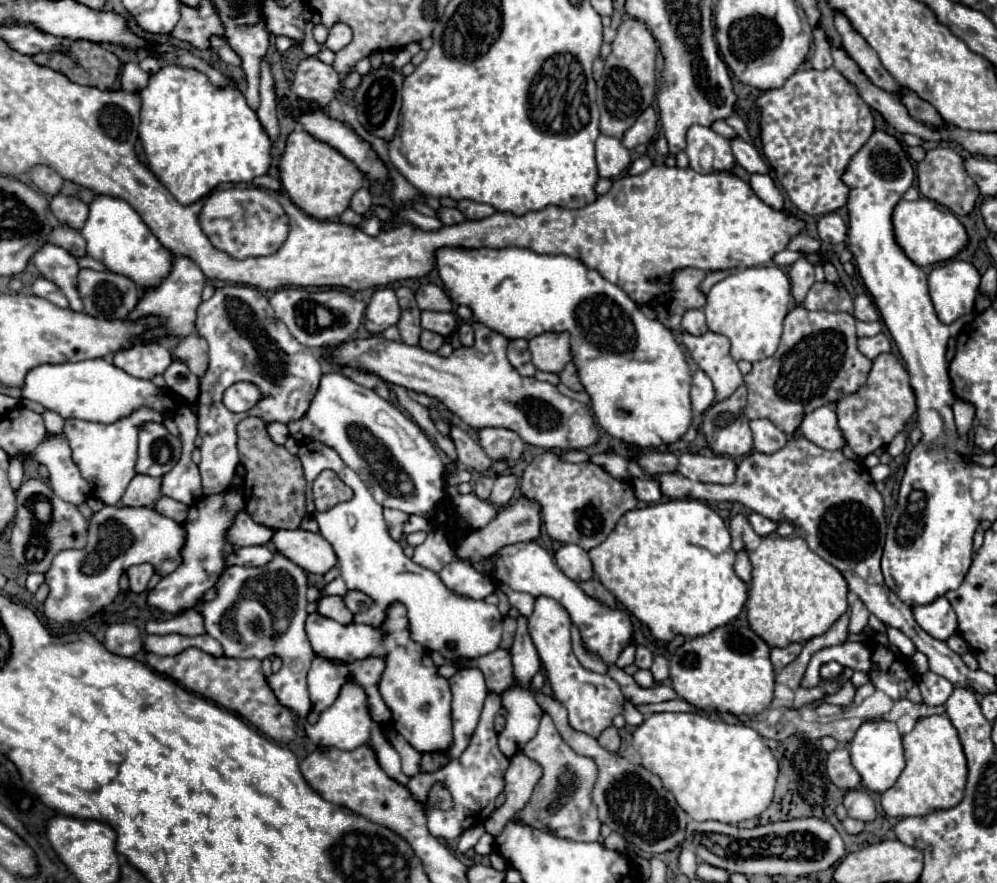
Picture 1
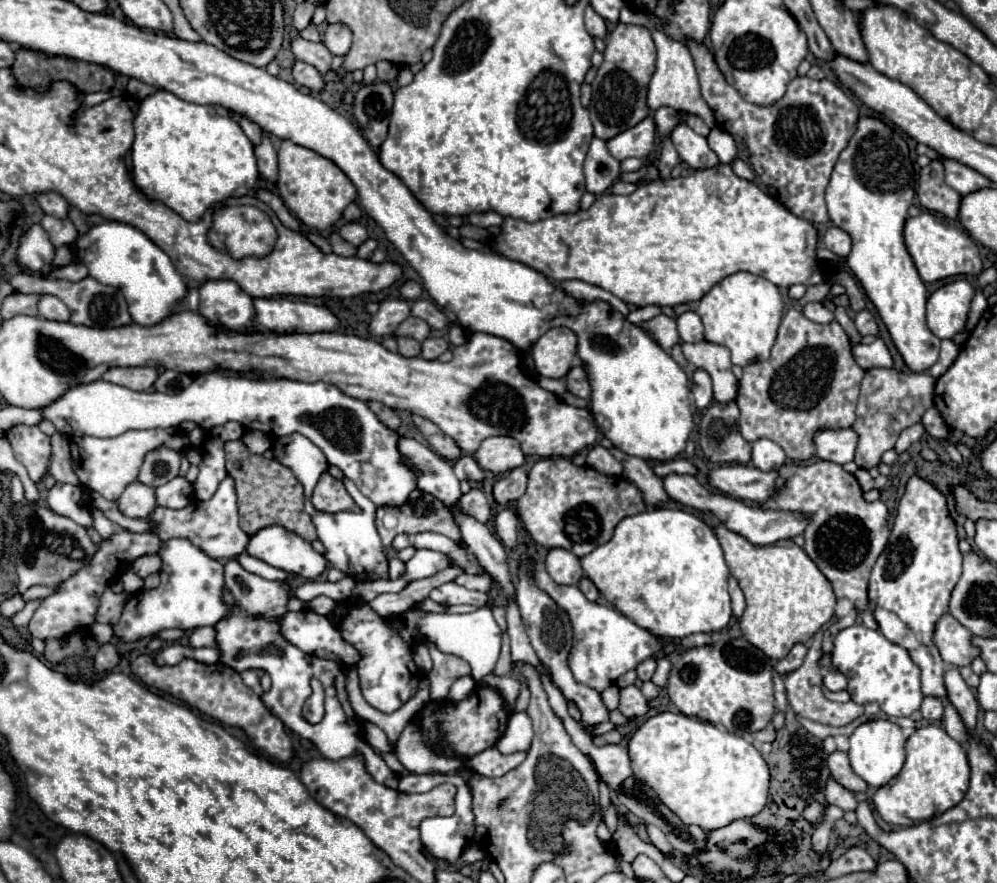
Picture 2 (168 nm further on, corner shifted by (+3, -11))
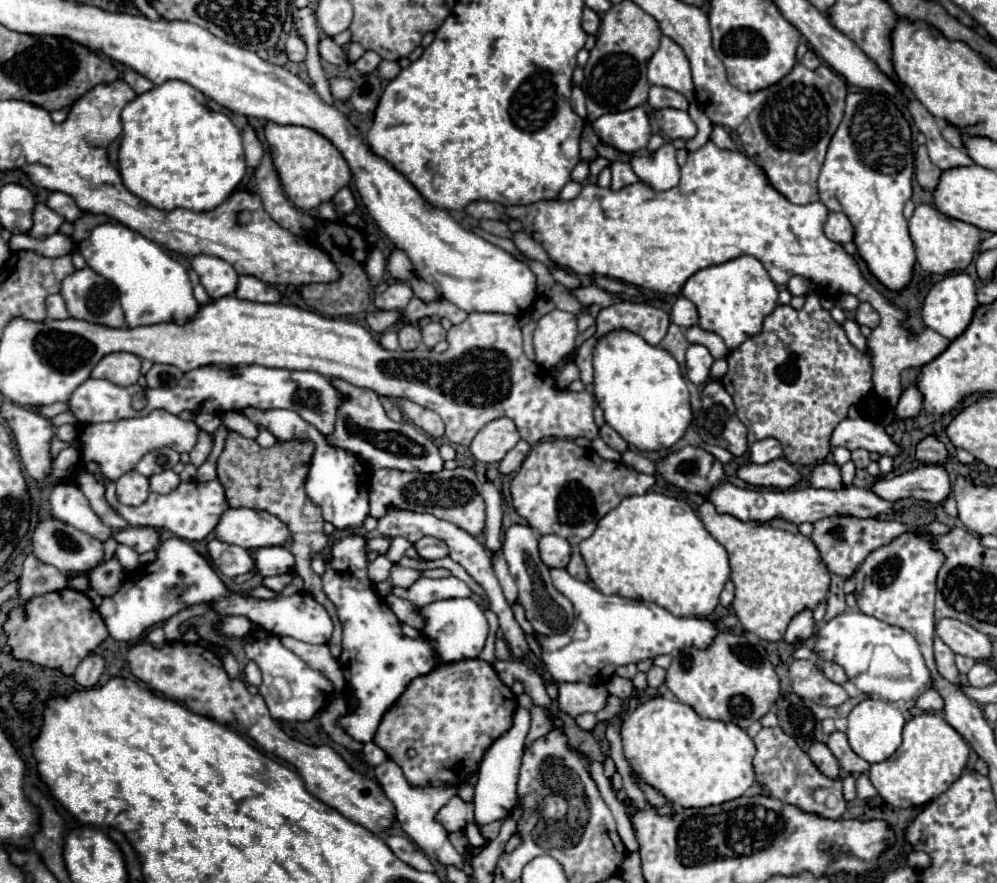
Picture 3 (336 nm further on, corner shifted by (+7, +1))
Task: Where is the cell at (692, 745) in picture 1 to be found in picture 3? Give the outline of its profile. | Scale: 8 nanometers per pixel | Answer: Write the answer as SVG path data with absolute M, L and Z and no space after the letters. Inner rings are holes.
M663 696L637 706L621 726L623 754L635 772L683 808L705 808L743 796L755 782L755 744L737 724L701 718L691 706Z

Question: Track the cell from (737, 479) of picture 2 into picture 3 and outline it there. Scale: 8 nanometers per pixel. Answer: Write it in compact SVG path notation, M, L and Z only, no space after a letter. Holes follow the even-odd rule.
M777 458L767 464L753 464L753 462L743 464L737 468L737 476L751 486L781 488L781 490L791 488L801 478L795 466L791 468L791 464L785 458Z

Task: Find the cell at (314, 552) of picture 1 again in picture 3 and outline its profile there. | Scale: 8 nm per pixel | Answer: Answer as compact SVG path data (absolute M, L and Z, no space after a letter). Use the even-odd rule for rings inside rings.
M229 508L215 530L217 538L247 550L267 546L291 546L293 536L285 522L265 510Z

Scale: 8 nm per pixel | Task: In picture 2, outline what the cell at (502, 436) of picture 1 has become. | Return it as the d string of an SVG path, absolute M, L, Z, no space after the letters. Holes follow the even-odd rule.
M491 436L485 438L479 446L479 450L473 454L477 464L493 474L509 472L523 464L525 456L519 448L519 442L509 436Z

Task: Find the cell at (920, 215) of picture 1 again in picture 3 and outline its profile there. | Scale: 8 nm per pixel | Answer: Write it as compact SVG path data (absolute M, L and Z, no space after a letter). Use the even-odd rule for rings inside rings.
M919 204L915 208L913 216L909 218L909 234L915 244L917 262L929 274L945 274L953 270L963 272L973 262L973 256L981 244L979 228L967 222L949 218L941 214L935 206L929 206L929 204Z

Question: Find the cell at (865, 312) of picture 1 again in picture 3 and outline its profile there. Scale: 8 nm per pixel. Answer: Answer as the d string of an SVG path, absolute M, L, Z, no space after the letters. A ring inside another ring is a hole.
M861 302L859 308L857 308L857 312L855 312L855 320L857 320L859 324L865 324L865 326L869 326L869 328L875 328L877 322L879 322L879 314L873 310L871 304Z

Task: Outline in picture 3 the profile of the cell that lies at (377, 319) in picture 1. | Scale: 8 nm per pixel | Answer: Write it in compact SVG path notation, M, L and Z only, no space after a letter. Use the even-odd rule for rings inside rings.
M393 282L383 294L375 296L373 304L379 310L403 310L413 298L413 290L405 282Z

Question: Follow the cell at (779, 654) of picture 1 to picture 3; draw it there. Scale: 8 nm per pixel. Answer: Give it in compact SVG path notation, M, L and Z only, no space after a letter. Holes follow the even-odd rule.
M803 610L801 614L797 614L789 626L787 626L787 632L785 632L785 642L787 644L801 644L805 642L809 636L813 634L813 612L811 610Z

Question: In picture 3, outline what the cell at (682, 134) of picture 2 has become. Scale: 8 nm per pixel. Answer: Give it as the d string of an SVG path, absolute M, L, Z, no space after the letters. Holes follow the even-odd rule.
M673 108L659 110L659 112L655 112L655 120L665 138L691 140L697 134L697 126L689 118L689 114L683 110L673 110Z

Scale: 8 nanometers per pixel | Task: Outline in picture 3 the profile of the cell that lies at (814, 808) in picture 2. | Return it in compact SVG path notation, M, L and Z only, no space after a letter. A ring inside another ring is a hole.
M763 728L755 736L755 746L757 746L757 754L753 764L757 772L757 782L765 786L765 790L773 798L797 806L807 814L817 814L829 820L841 820L847 806L841 794L841 780L825 778L791 736L783 734L781 728Z

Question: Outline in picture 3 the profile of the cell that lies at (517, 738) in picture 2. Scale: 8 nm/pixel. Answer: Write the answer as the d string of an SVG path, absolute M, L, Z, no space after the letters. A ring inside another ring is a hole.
M517 706L515 714L513 714L513 724L511 728L499 736L489 750L485 752L481 766L479 766L479 780L475 784L475 820L479 824L489 824L493 820L501 820L507 818L517 802L517 794L515 794L515 786L517 786L517 774L519 774L519 764L521 764L521 754L525 750L523 742L525 736L529 732L529 724L531 724L531 714L527 708Z

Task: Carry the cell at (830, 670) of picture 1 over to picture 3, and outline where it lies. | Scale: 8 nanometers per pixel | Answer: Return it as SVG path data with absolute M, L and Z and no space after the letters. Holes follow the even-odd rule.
M825 662L825 664L823 664L823 674L825 674L831 682L835 682L835 684L845 684L845 682L847 682L845 670L843 670L839 664L835 664L835 662Z

